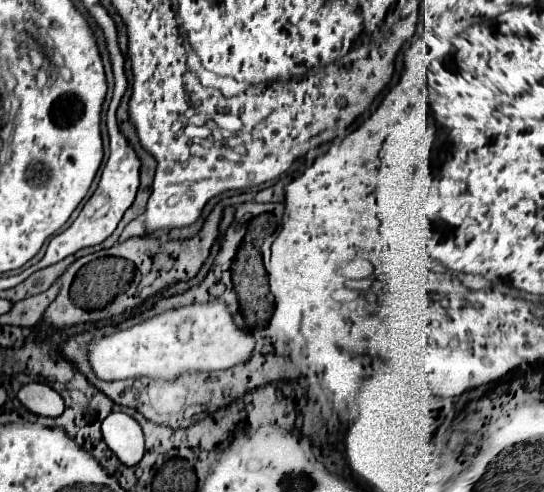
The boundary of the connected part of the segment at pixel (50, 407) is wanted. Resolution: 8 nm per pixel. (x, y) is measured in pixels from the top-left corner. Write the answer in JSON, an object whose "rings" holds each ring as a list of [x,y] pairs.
{"rings":[[[29,383],[21,387],[17,399],[25,409],[41,417],[59,417],[65,409],[63,403],[59,401],[59,393],[45,383]]]}

